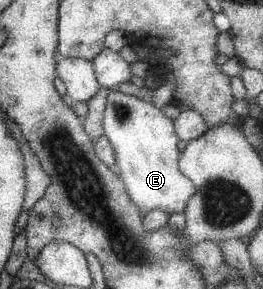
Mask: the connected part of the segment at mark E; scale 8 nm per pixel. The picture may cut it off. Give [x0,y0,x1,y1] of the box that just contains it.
[102,87,194,215]

